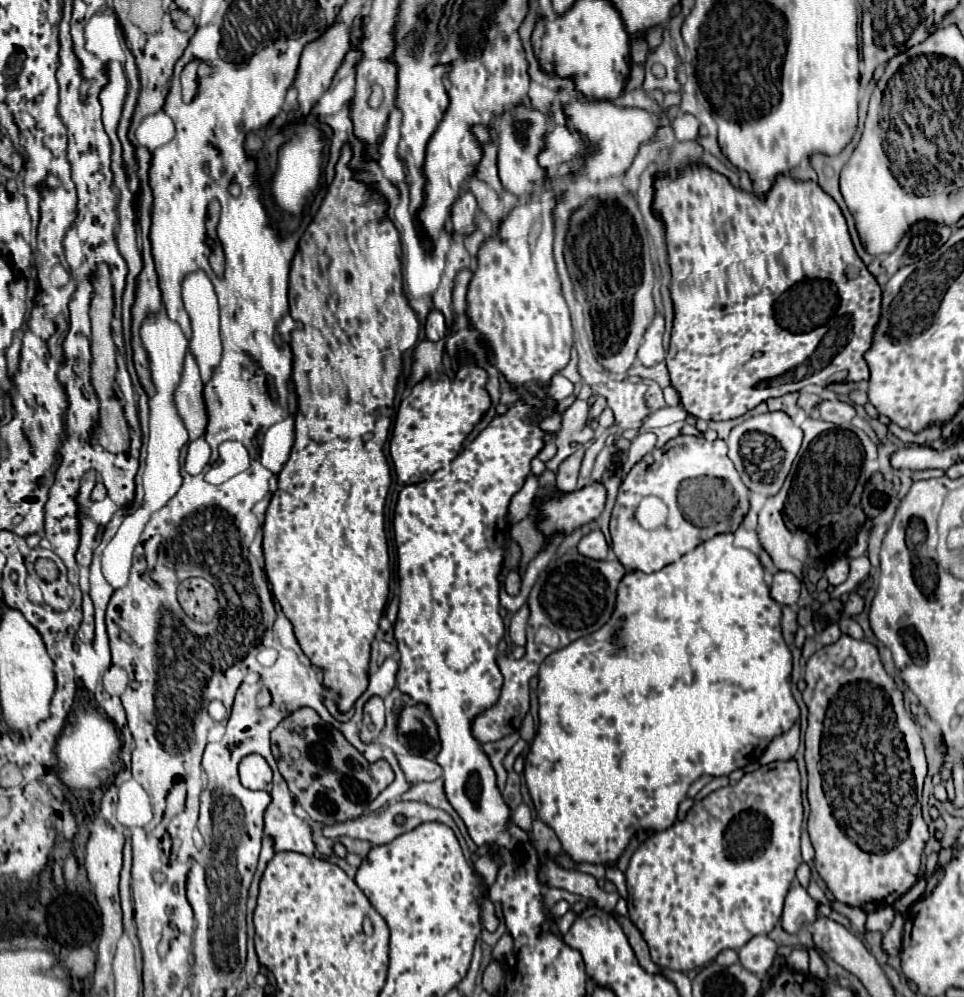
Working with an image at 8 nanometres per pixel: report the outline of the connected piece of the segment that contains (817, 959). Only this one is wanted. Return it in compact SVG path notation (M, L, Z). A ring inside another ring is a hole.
M810 948L809 952L809 971L813 977L823 980L827 977L827 967L820 955L820 953L814 949Z

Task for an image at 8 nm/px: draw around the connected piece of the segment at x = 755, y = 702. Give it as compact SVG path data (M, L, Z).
M715 535L713 539L701 543L699 547L695 547L695 551L689 551L685 553L679 561L663 567L661 571L657 573L651 573L651 575L645 575L641 571L627 571L623 575L623 579L619 581L619 587L617 587L617 599L615 599L615 609L611 613L611 619L607 625L603 625L601 631L597 633L591 633L583 639L577 639L573 641L571 645L567 645L565 649L559 649L559 651L553 651L543 663L541 663L541 669L539 669L539 685L537 685L537 693L539 693L539 731L537 731L537 737L533 739L533 745L529 747L529 753L525 758L525 783L531 795L533 805L537 809L537 815L539 819L549 825L561 845L563 845L563 851L567 857L571 857L575 863L601 863L601 865L611 865L611 863L617 863L617 859L621 857L621 853L625 851L625 847L629 845L629 839L639 833L639 831L665 831L667 827L673 825L673 821L677 819L677 809L679 809L679 803L687 797L687 789L693 781L697 781L703 773L709 773L709 775L729 775L731 771L735 769L741 769L753 761L757 761L761 757L761 753L765 751L765 747L771 743L771 739L783 735L785 731L789 731L793 727L793 723L799 719L799 707L791 695L791 687L789 687L789 675L791 675L791 653L783 641L783 635L781 635L781 605L773 601L773 597L769 595L769 587L767 583L763 581L763 565L759 563L759 559L747 551L747 549L737 549L733 547L733 535Z

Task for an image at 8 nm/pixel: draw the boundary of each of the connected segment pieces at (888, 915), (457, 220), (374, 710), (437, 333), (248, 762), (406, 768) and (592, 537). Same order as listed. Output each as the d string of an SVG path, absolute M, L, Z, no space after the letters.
M883 907L883 909L879 909L879 911L867 913L865 929L867 929L867 931L881 931L881 933L885 933L885 931L891 927L893 917L895 917L895 911L893 911L891 907Z
M463 191L457 201L451 207L451 223L455 233L465 235L473 229L475 225L475 209L477 209L477 201L473 197L471 191Z
M371 697L365 705L365 715L363 715L363 729L361 729L361 741L371 743L373 739L379 737L381 729L385 727L385 707L381 697Z
M431 309L425 321L425 335L429 341L439 341L445 335L445 319L441 315L441 311Z
M247 755L239 763L239 777L247 789L271 789L271 767L261 755Z
M397 755L397 759L399 759L399 765L401 765L409 783L435 781L443 773L439 763L435 763L431 759L423 759L419 755Z
M599 529L591 531L589 535L585 535L579 545L577 545L577 551L589 559L605 559L607 557L607 541L603 537L603 533Z

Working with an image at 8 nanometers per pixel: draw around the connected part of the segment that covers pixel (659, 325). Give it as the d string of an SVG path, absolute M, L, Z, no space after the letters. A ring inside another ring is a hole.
M657 315L651 323L651 327L645 333L645 341L637 351L639 361L645 367L653 367L657 363L661 363L665 359L665 349L661 345L661 337L663 337L663 329L665 329L665 321L661 315Z

